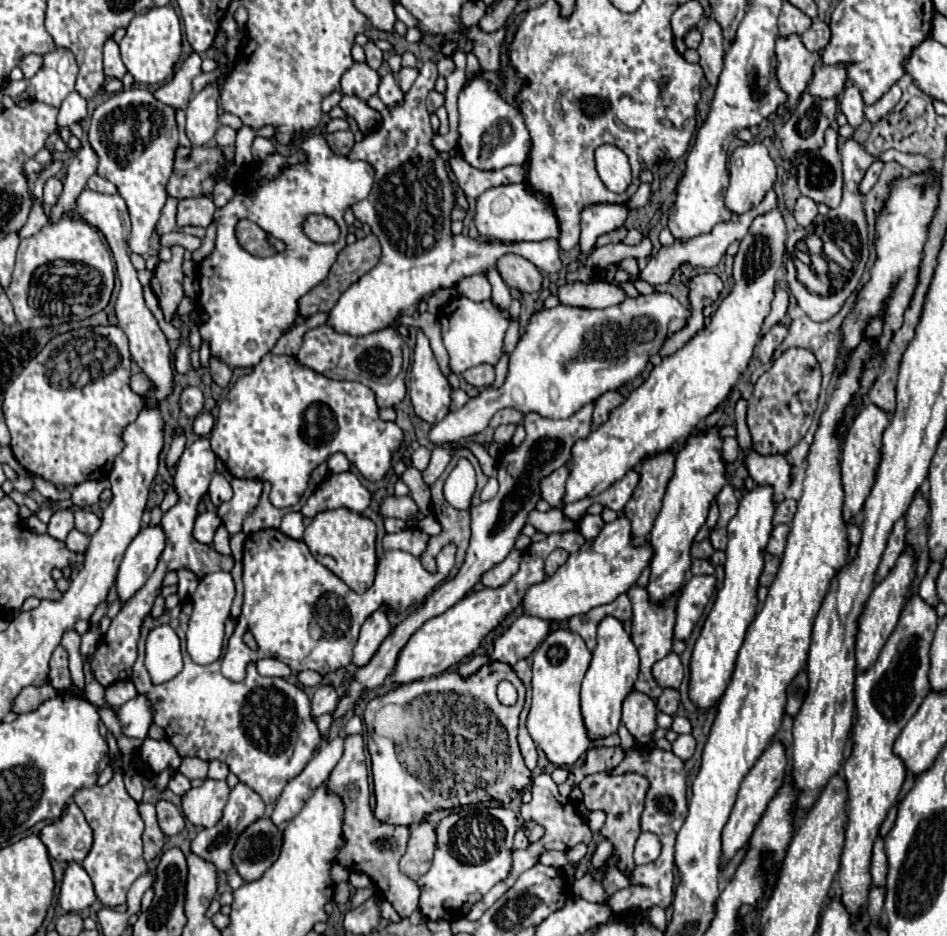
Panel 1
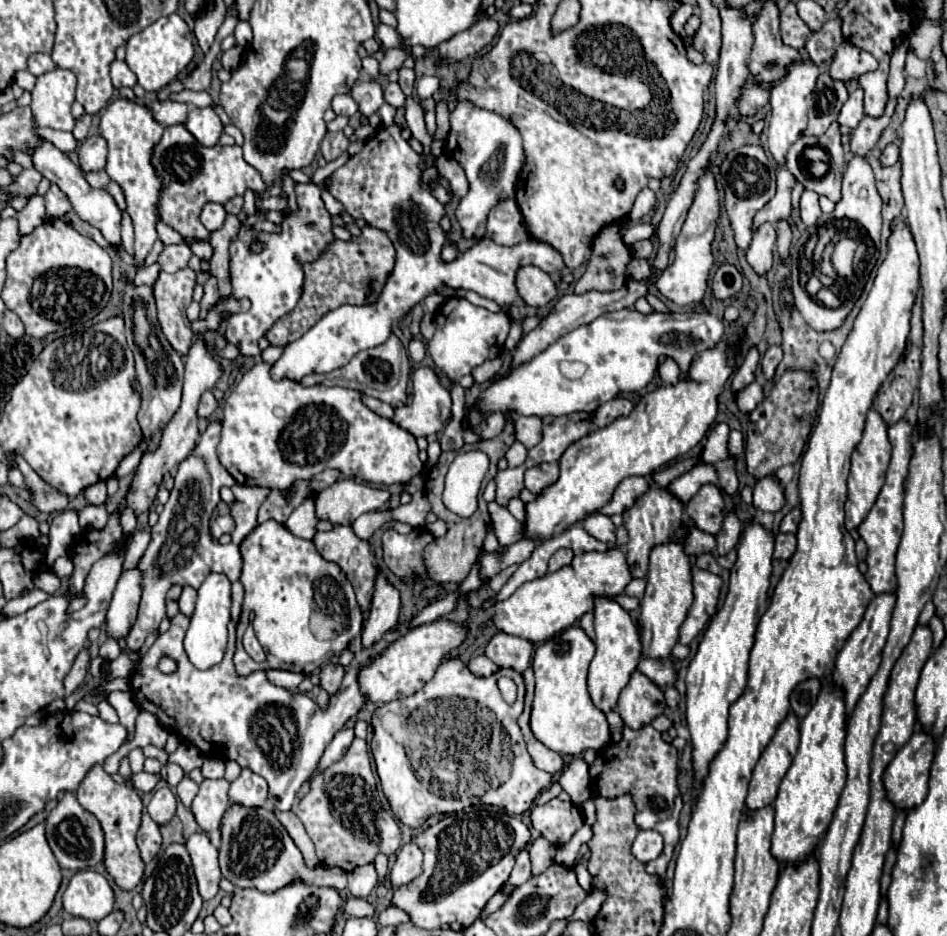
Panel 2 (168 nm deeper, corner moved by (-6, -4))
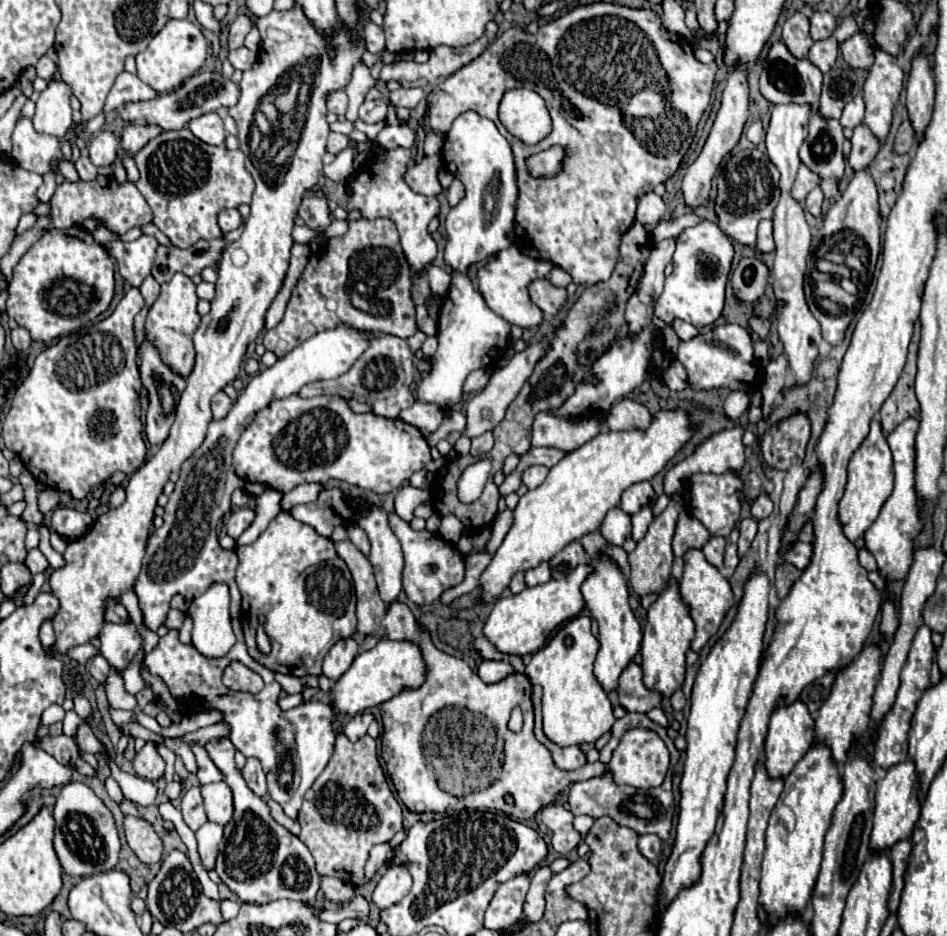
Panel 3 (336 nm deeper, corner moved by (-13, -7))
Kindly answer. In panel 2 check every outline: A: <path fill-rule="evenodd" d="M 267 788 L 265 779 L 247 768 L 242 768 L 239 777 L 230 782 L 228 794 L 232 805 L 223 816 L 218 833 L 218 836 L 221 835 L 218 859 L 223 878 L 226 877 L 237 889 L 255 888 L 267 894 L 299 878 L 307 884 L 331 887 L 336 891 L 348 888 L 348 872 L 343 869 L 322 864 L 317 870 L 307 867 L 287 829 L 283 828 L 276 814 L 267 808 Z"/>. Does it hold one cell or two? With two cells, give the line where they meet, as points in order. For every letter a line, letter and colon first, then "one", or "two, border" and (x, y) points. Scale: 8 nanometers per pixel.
A: two, border (232, 804), (241, 804), (244, 807), (266, 807)

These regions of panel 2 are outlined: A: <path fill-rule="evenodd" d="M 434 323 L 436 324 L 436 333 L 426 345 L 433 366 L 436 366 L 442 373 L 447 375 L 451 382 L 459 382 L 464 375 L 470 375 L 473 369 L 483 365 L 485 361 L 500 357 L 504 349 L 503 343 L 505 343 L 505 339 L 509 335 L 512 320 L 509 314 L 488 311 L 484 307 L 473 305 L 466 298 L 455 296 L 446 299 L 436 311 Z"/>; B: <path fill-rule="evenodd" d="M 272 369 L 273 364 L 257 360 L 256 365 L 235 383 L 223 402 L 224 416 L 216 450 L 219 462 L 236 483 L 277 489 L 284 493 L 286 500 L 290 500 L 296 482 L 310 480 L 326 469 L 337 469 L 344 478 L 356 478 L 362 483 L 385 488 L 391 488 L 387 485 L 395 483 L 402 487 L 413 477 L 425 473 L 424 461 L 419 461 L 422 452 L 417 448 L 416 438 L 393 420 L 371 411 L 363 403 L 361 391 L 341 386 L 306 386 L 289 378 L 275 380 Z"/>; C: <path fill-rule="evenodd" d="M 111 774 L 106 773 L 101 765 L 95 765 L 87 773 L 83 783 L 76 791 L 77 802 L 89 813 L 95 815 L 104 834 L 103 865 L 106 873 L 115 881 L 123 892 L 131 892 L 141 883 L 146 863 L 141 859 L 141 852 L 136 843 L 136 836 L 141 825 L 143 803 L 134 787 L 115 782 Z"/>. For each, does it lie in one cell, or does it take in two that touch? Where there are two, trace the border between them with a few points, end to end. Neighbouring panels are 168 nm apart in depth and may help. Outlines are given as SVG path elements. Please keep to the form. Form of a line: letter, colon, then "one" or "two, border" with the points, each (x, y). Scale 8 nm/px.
A: one
B: one
C: one

